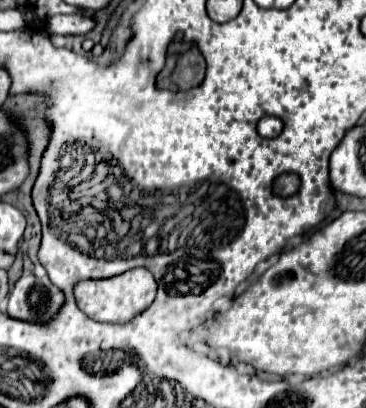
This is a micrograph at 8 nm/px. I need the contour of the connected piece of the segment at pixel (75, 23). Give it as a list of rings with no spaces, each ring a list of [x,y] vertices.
[[[53,16],[51,32],[63,36],[85,36],[95,28],[95,20],[79,18],[79,16]]]

